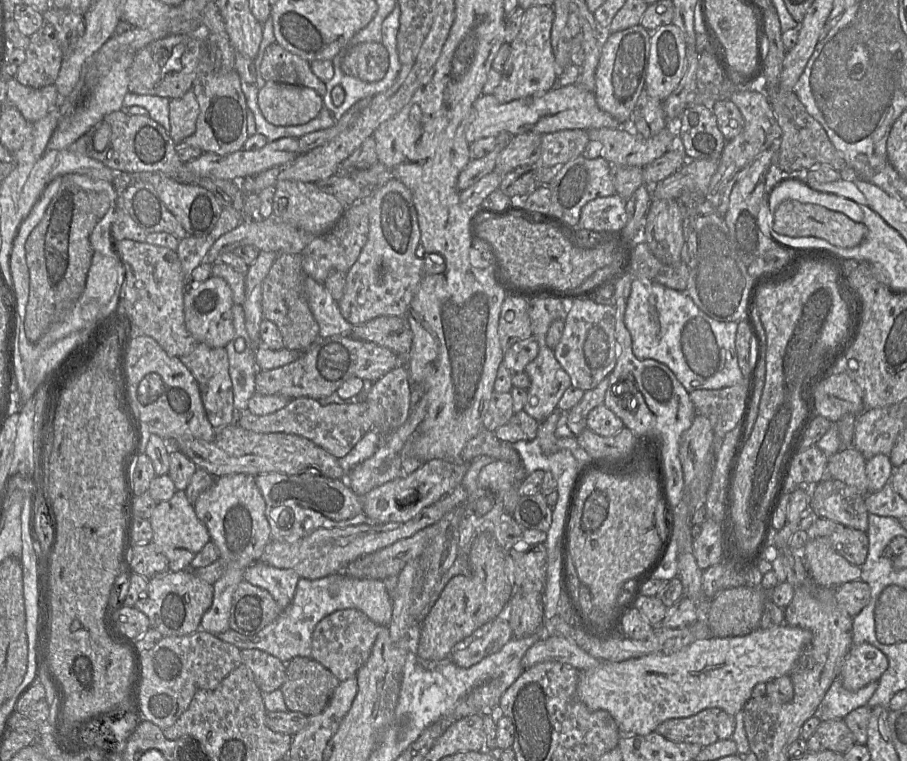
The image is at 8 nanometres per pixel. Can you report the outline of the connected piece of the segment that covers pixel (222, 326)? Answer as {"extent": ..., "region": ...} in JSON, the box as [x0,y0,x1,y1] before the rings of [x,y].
{"extent":[184,276,234,348],"region":[[[215,276],[196,287],[187,288],[184,295],[184,320],[189,333],[198,343],[212,348],[225,347],[234,337],[232,307],[234,305],[232,291],[227,282]]]}

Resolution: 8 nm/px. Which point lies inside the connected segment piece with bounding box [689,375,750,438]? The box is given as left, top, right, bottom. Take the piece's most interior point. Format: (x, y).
(723, 407)

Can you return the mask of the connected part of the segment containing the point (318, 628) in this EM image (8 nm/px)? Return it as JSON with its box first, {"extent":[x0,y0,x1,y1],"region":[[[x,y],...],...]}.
{"extent":[311,608,380,682],"region":[[[347,608],[337,610],[315,626],[312,634],[311,658],[328,669],[340,682],[357,674],[368,659],[372,646],[380,630],[380,625],[373,622],[362,611]]]}

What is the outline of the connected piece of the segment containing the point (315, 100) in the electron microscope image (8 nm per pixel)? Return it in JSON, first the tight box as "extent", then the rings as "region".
{"extent":[258,81,324,126],"region":[[[267,81],[258,91],[258,105],[269,123],[296,126],[314,119],[324,104],[312,88]]]}

